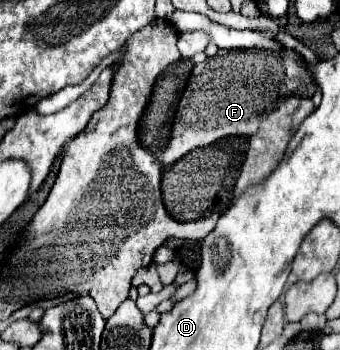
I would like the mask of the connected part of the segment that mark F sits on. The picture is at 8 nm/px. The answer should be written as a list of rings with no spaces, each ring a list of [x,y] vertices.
[[[219,49],[215,57],[195,65],[179,99],[175,123],[171,123],[171,139],[167,139],[167,147],[153,151],[159,165],[173,165],[191,149],[211,145],[223,137],[253,135],[261,119],[281,103],[281,97],[311,97],[315,83],[299,67],[299,57],[299,53],[281,57],[267,49]]]

